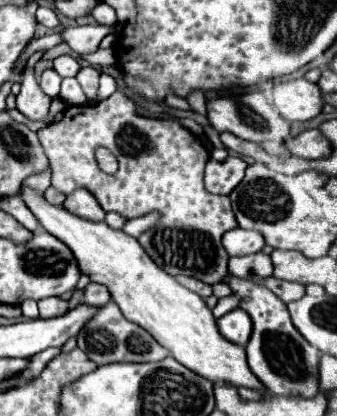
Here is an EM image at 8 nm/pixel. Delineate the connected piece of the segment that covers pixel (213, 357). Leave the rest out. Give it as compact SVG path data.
M21 189L21 197L35 213L39 223L51 235L67 243L77 257L81 273L89 275L95 283L103 283L123 315L149 331L163 347L167 347L167 351L171 351L171 357L211 383L247 387L267 397L263 383L259 383L255 373L247 367L245 347L227 341L219 333L207 303L193 291L187 291L187 287L181 287L175 277L167 275L159 265L155 265L135 237L127 235L123 229L111 229L107 223L75 217L69 211L63 211L61 205L49 205L43 195L35 193L33 189Z

